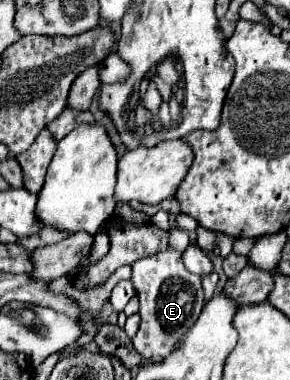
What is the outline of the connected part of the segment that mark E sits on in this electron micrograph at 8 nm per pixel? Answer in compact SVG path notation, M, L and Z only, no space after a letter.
M174 227L174 229L170 229L170 245L166 251L156 253L152 257L144 257L132 265L132 283L140 297L140 315L142 315L140 329L134 335L132 343L134 343L134 349L144 359L164 359L176 347L176 343L182 339L182 335L196 323L196 319L206 303L204 291L202 291L202 279L196 277L194 273L188 273L188 269L182 263L182 253L188 247L188 243L190 243L190 235L184 229Z

